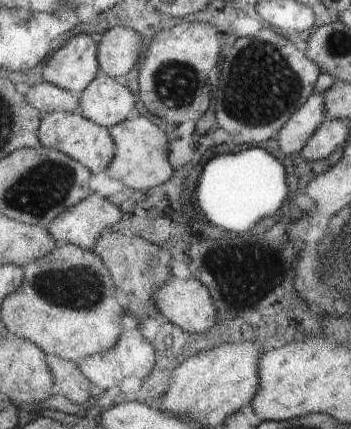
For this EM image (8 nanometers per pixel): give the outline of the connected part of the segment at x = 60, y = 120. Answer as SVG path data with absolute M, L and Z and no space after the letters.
M47 112L41 121L40 137L42 146L64 152L76 161L81 161L93 174L107 172L117 157L117 143L109 128L100 127L78 112Z

